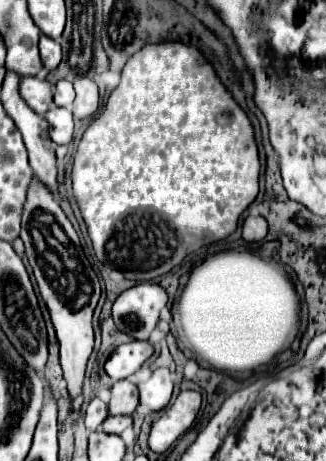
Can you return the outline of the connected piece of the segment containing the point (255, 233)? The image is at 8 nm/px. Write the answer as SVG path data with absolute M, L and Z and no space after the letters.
M247 216L243 222L243 240L257 242L267 236L267 220L263 216Z

